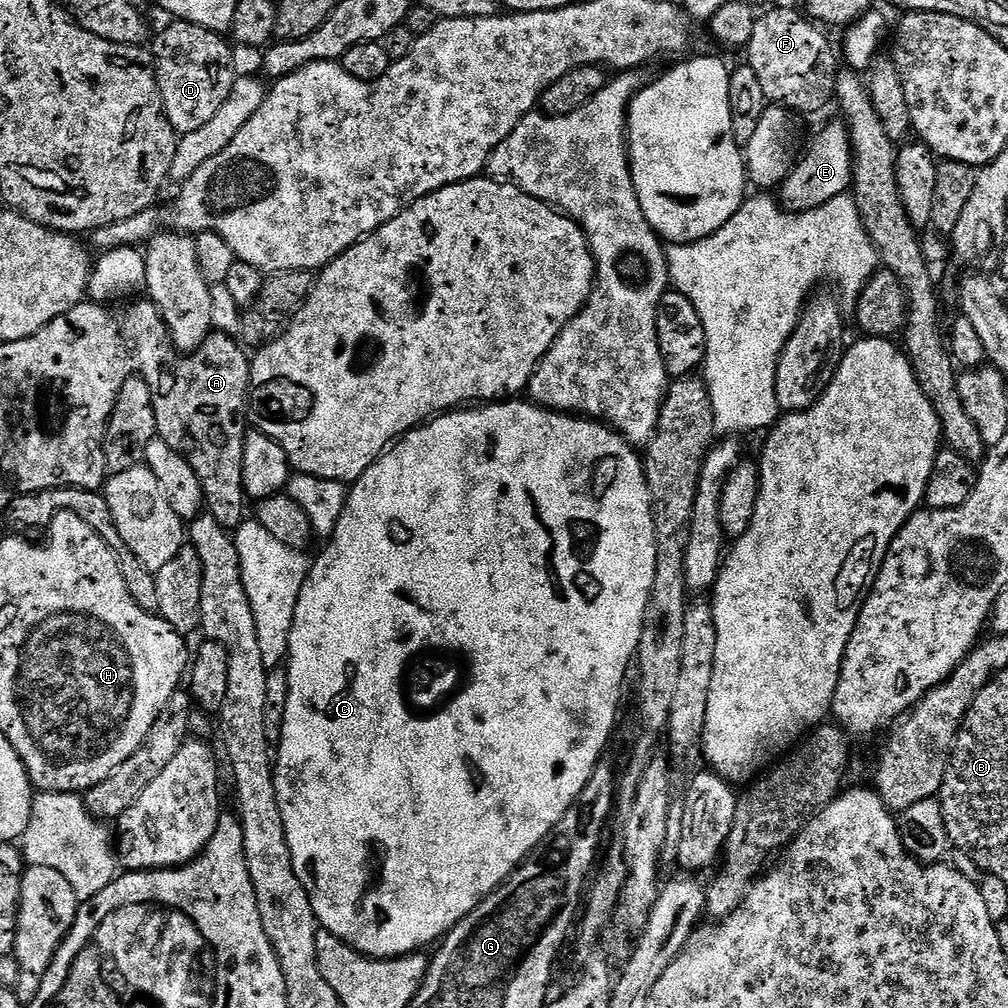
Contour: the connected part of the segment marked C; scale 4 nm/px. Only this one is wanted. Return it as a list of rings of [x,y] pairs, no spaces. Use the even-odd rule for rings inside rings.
[[[505,398],[505,399],[503,399],[503,400],[501,400],[501,401],[499,401],[499,402],[488,402],[488,403],[485,403],[485,404],[484,404],[484,405],[483,405],[483,406],[468,406],[468,407],[465,407],[465,408],[464,408],[464,409],[463,409],[463,410],[453,410],[453,411],[451,411],[451,412],[446,412],[446,413],[443,413],[443,414],[441,414],[441,415],[439,415],[439,416],[437,416],[437,417],[435,417],[435,418],[433,418],[433,419],[431,419],[431,420],[429,420],[429,421],[427,421],[427,422],[425,422],[425,423],[423,423],[423,424],[421,424],[421,425],[420,425],[420,427],[418,427],[418,428],[414,428],[414,429],[412,429],[412,431],[411,431],[411,432],[407,432],[407,433],[406,433],[406,434],[405,434],[405,436],[401,436],[401,437],[400,437],[400,439],[399,439],[399,440],[397,440],[397,441],[396,441],[396,443],[395,443],[395,444],[393,444],[393,445],[392,445],[392,447],[391,447],[391,448],[389,448],[389,449],[388,449],[388,451],[387,451],[387,452],[385,452],[385,453],[384,453],[384,455],[383,455],[383,456],[381,456],[381,457],[380,457],[380,459],[379,459],[379,460],[375,460],[375,461],[374,461],[374,463],[373,463],[373,464],[372,464],[372,465],[371,465],[371,466],[370,466],[370,470],[366,470],[366,474],[362,474],[362,478],[358,478],[358,479],[357,479],[357,480],[356,480],[356,482],[355,482],[355,484],[353,484],[353,485],[351,485],[351,487],[349,487],[349,488],[348,488],[348,497],[347,497],[347,498],[346,498],[346,506],[345,506],[345,507],[344,507],[344,509],[343,509],[343,510],[342,510],[342,518],[338,518],[338,526],[337,526],[337,527],[336,527],[336,529],[335,529],[335,530],[334,530],[334,534],[333,534],[333,535],[332,535],[332,536],[331,536],[331,537],[330,537],[330,539],[329,539],[329,540],[328,540],[328,541],[327,541],[327,543],[325,543],[325,544],[328,544],[328,545],[326,545],[326,546],[325,546],[325,548],[324,548],[324,553],[322,553],[322,554],[321,554],[321,556],[320,556],[320,557],[318,557],[318,558],[317,558],[317,560],[315,560],[315,559],[313,559],[313,560],[312,560],[312,561],[311,561],[311,564],[310,564],[310,567],[309,567],[309,569],[308,569],[308,577],[307,577],[307,578],[306,578],[306,582],[305,582],[305,583],[304,583],[304,585],[303,585],[303,586],[302,586],[302,594],[298,594],[298,606],[297,606],[297,607],[296,607],[296,609],[295,609],[295,610],[294,610],[294,626],[293,626],[293,627],[292,627],[292,629],[291,629],[291,630],[290,630],[290,646],[289,646],[289,647],[288,647],[288,659],[287,659],[287,661],[286,661],[286,667],[287,667],[287,670],[288,670],[288,678],[289,678],[289,700],[288,700],[288,701],[287,701],[287,702],[286,702],[286,710],[285,710],[285,720],[284,720],[284,721],[283,721],[283,722],[282,722],[282,726],[281,726],[281,738],[280,738],[280,740],[279,740],[279,743],[278,743],[278,747],[277,747],[277,748],[276,748],[276,749],[275,749],[275,752],[274,752],[274,771],[273,771],[273,774],[272,774],[272,777],[273,777],[273,778],[274,778],[274,786],[275,786],[275,787],[276,787],[276,801],[277,801],[277,802],[278,802],[278,810],[279,810],[279,811],[280,811],[280,813],[281,813],[281,814],[282,814],[282,826],[283,826],[283,827],[284,827],[284,829],[285,829],[285,830],[286,830],[286,842],[287,842],[287,843],[288,843],[288,845],[289,845],[289,846],[290,846],[290,858],[291,858],[291,859],[292,859],[292,861],[293,861],[293,862],[294,862],[294,874],[298,874],[298,882],[302,882],[302,886],[303,886],[303,887],[304,887],[304,889],[305,889],[305,890],[306,890],[306,894],[307,894],[307,895],[308,895],[308,897],[309,897],[309,898],[310,898],[310,906],[311,906],[311,907],[312,907],[312,909],[313,909],[313,910],[314,910],[314,914],[315,914],[315,915],[316,915],[316,923],[317,923],[317,925],[319,925],[319,927],[320,927],[320,928],[321,928],[321,929],[323,929],[323,931],[326,931],[326,932],[329,932],[329,933],[330,933],[330,934],[334,934],[334,935],[335,935],[335,936],[336,936],[336,937],[337,937],[337,938],[339,938],[339,940],[341,940],[341,941],[342,941],[342,942],[346,942],[346,943],[347,943],[347,944],[348,944],[348,945],[350,945],[350,946],[351,946],[351,948],[356,948],[356,949],[357,949],[357,950],[359,950],[359,951],[360,951],[360,952],[361,952],[361,954],[363,954],[363,955],[364,955],[364,956],[370,956],[370,957],[373,957],[373,958],[375,958],[375,959],[377,959],[377,960],[390,960],[390,959],[392,959],[392,957],[394,957],[394,956],[410,956],[410,955],[413,955],[413,954],[416,954],[416,953],[419,953],[419,952],[420,952],[420,951],[421,951],[421,950],[424,950],[424,947],[426,947],[426,946],[427,946],[427,944],[432,944],[432,943],[433,943],[433,944],[432,944],[432,945],[435,945],[435,944],[436,944],[436,943],[437,943],[437,942],[440,942],[440,941],[443,941],[443,939],[444,939],[444,937],[445,937],[445,936],[447,936],[447,935],[448,935],[448,933],[449,933],[449,932],[451,932],[451,930],[452,930],[452,927],[454,927],[454,926],[455,926],[455,924],[457,924],[457,923],[458,923],[458,922],[462,922],[462,918],[466,918],[466,917],[467,917],[467,916],[468,916],[468,915],[470,915],[470,914],[471,914],[471,912],[472,912],[472,911],[474,911],[474,909],[476,909],[476,907],[477,907],[477,906],[478,906],[478,905],[479,905],[479,904],[480,904],[480,903],[482,903],[482,902],[483,902],[483,900],[485,900],[485,898],[486,898],[486,897],[487,897],[487,896],[488,896],[488,895],[489,895],[489,894],[491,894],[491,893],[492,893],[492,891],[494,891],[494,889],[496,889],[496,888],[499,888],[499,887],[500,887],[500,885],[501,885],[501,884],[503,884],[503,883],[504,883],[504,881],[505,881],[505,880],[507,880],[507,879],[508,879],[508,877],[509,877],[509,876],[511,876],[511,875],[512,875],[512,873],[513,873],[513,872],[515,872],[515,871],[516,871],[516,869],[517,869],[517,868],[519,868],[519,867],[520,867],[520,865],[521,865],[521,864],[523,864],[523,863],[524,863],[524,860],[525,860],[525,859],[526,859],[526,857],[527,857],[527,856],[528,856],[528,855],[530,855],[530,854],[531,854],[531,853],[532,853],[532,851],[533,851],[533,850],[534,850],[534,849],[536,849],[536,848],[537,848],[537,847],[538,847],[538,846],[539,846],[539,845],[540,845],[540,843],[541,843],[541,842],[543,842],[543,841],[544,841],[544,840],[545,840],[545,838],[547,838],[547,837],[548,837],[548,835],[549,835],[549,834],[551,834],[551,833],[552,833],[552,831],[553,831],[553,830],[554,830],[554,826],[558,826],[558,822],[559,822],[559,821],[560,821],[560,820],[561,820],[561,819],[562,819],[562,817],[564,817],[564,815],[565,815],[565,814],[566,814],[566,810],[570,810],[570,806],[571,806],[571,805],[572,805],[572,804],[573,804],[573,803],[574,803],[574,801],[576,801],[576,799],[578,799],[578,797],[580,797],[580,795],[581,795],[581,794],[582,794],[582,790],[583,790],[583,789],[584,789],[584,787],[586,787],[586,785],[587,785],[587,784],[588,784],[588,783],[589,783],[589,782],[590,782],[590,774],[594,774],[594,770],[595,770],[595,769],[596,769],[596,763],[597,763],[597,762],[598,762],[598,761],[600,761],[600,759],[601,759],[601,758],[602,758],[602,757],[603,757],[603,756],[604,756],[604,755],[605,755],[605,752],[604,752],[604,747],[606,747],[606,746],[607,746],[607,744],[608,744],[608,739],[610,739],[610,738],[611,738],[611,736],[612,736],[612,731],[614,731],[614,730],[615,730],[615,728],[616,728],[616,715],[618,715],[618,714],[619,714],[619,712],[620,712],[620,695],[622,695],[622,694],[623,694],[623,692],[624,692],[624,679],[626,679],[626,678],[627,678],[627,676],[628,676],[628,667],[630,667],[630,666],[631,666],[631,664],[632,664],[632,667],[633,667],[633,664],[634,664],[634,661],[635,661],[635,660],[636,660],[636,651],[637,651],[637,650],[639,650],[639,649],[640,649],[640,639],[641,639],[641,638],[642,638],[642,630],[643,630],[643,629],[644,629],[644,619],[645,619],[645,618],[646,618],[646,606],[647,606],[647,605],[648,605],[648,603],[649,603],[649,602],[650,602],[650,590],[651,590],[651,589],[652,589],[652,587],[653,587],[653,586],[654,586],[654,570],[655,570],[655,569],[656,569],[656,535],[655,535],[655,534],[654,534],[654,518],[653,518],[653,517],[652,517],[652,495],[651,495],[651,494],[650,494],[650,486],[649,486],[649,485],[648,485],[648,479],[647,479],[647,478],[646,478],[646,474],[645,474],[645,473],[644,473],[644,462],[643,462],[643,459],[642,459],[642,456],[641,456],[641,453],[640,453],[640,452],[639,452],[639,451],[637,451],[637,449],[636,449],[636,448],[635,448],[635,447],[633,447],[633,445],[631,445],[631,444],[629,444],[629,443],[628,443],[628,441],[627,441],[627,440],[625,440],[625,439],[624,439],[624,437],[623,437],[623,436],[621,436],[621,435],[620,435],[620,433],[619,433],[619,432],[617,432],[617,431],[616,431],[616,429],[615,429],[615,428],[613,428],[613,427],[611,427],[611,426],[609,426],[609,425],[607,425],[607,424],[605,424],[605,423],[603,423],[603,422],[601,422],[601,421],[599,421],[599,420],[594,420],[594,419],[591,419],[591,418],[585,418],[585,417],[583,417],[583,416],[581,416],[581,415],[579,415],[579,414],[569,414],[569,413],[566,413],[566,412],[553,412],[553,411],[552,411],[552,409],[550,409],[550,408],[542,408],[542,407],[540,407],[540,405],[538,405],[538,404],[534,404],[534,403],[532,403],[532,401],[531,401],[531,399],[528,399],[528,398]],[[436,648],[464,648],[464,652],[468,652],[468,660],[467,660],[467,661],[466,661],[466,664],[467,664],[467,667],[472,667],[472,670],[470,670],[470,674],[468,674],[468,672],[467,672],[467,669],[466,669],[466,668],[465,668],[465,665],[464,665],[464,664],[463,664],[463,663],[462,663],[462,661],[460,661],[460,659],[459,659],[459,658],[457,658],[457,657],[456,657],[456,656],[448,656],[448,652],[436,652]]]

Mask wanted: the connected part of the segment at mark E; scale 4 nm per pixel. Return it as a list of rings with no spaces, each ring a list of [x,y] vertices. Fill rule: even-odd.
[[[847,123],[828,124],[797,160],[794,170],[778,189],[778,200],[790,212],[805,212],[826,206],[830,198],[845,195],[852,188],[852,139]]]

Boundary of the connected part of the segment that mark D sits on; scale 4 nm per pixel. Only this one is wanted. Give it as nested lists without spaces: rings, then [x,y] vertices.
[[[176,20],[169,28],[161,30],[154,47],[156,81],[166,118],[180,136],[206,126],[206,122],[218,114],[222,102],[230,98],[238,71],[232,65],[232,52],[227,43],[221,33],[185,20]]]

